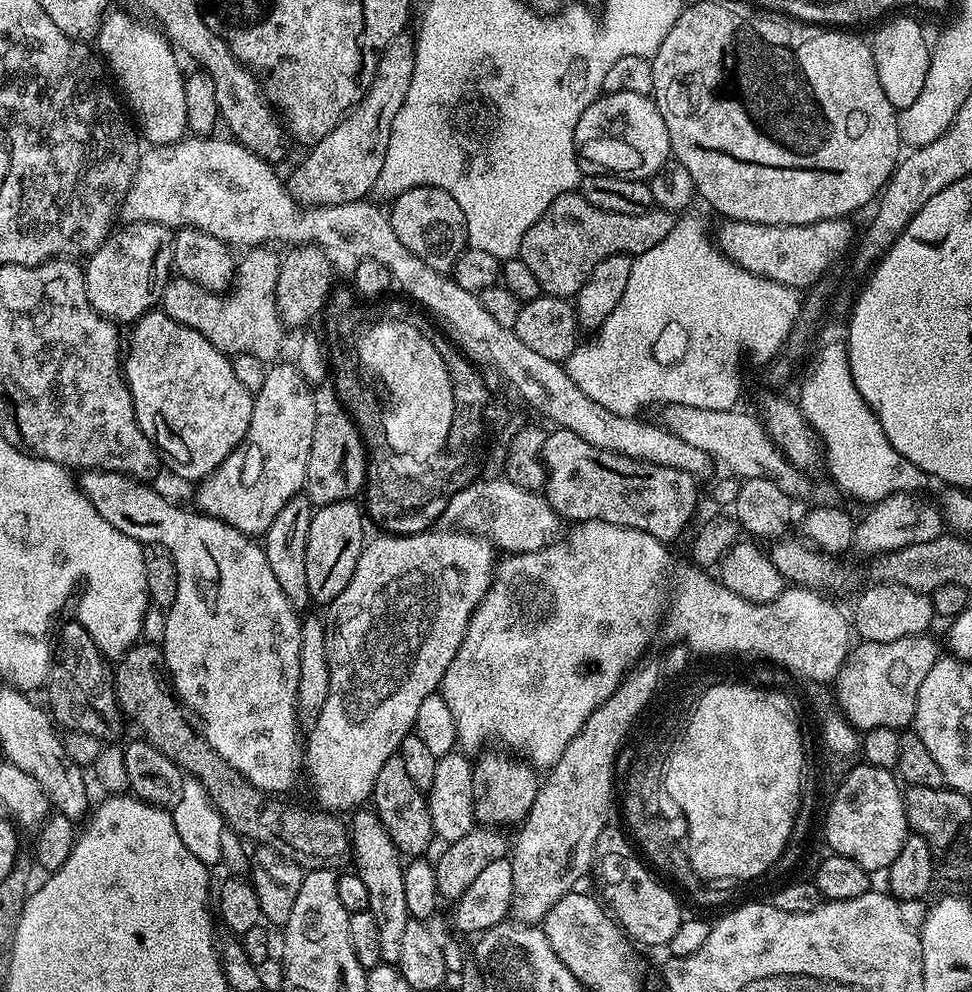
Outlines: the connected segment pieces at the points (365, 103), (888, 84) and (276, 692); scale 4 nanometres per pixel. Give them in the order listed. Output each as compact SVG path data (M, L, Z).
M408 34L395 36L380 53L380 61L378 62L378 70L374 74L374 82L370 82L370 90L366 90L366 94L354 107L348 112L347 116L342 118L342 122L338 122L338 126L334 126L334 130L330 130L330 134L326 134L326 138L322 138L318 143L311 145L307 149L308 157L297 166L292 172L292 177L287 177L286 184L290 189L292 196L301 205L315 206L318 204L338 204L340 202L354 202L362 200L373 191L378 182L378 174L382 174L382 162L386 162L386 146L390 146L390 130L394 124L394 118L398 114L398 110L402 110L402 102L406 102L406 94L410 91L410 78L414 78L414 58L416 57L416 41Z
M896 18L882 25L878 32L871 36L870 47L886 98L890 99L897 110L908 108L925 85L931 60L930 42L928 44L921 26L910 18Z
M84 470L79 473L78 483L86 494L86 498L110 522L112 526L122 534L141 542L155 542L166 546L166 550L172 556L172 561L178 574L178 594L174 598L172 607L167 609L164 620L164 644L162 651L164 654L164 666L172 677L172 687L176 689L177 696L184 701L184 705L190 709L196 719L200 721L204 729L204 737L226 758L238 774L242 774L254 787L269 794L284 794L296 784L296 779L301 779L302 769L304 768L304 754L306 751L305 741L302 739L302 725L298 719L298 650L302 646L300 637L301 617L297 609L290 606L286 594L282 594L282 586L278 586L278 578L274 578L274 570L270 570L270 562L266 562L266 554L263 547L253 537L245 536L236 528L230 527L226 522L215 520L199 510L191 507L179 508L176 504L171 504L160 492L155 492L152 486L147 483L133 480L131 476L124 475L123 472L101 472L99 470Z

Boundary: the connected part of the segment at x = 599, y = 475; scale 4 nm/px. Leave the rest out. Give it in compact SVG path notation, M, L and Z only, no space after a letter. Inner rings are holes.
M565 428L547 433L543 462L547 472L543 495L565 521L572 520L568 522L601 520L673 542L696 512L697 477L682 470L607 452Z

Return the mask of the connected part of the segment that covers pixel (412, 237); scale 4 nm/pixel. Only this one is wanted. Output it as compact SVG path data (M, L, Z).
M411 188L395 197L391 204L388 221L394 226L394 234L398 234L398 242L402 242L406 250L418 254L426 266L434 266L434 270L445 274L451 273L464 249L469 247L462 206L458 206L458 202L441 188Z

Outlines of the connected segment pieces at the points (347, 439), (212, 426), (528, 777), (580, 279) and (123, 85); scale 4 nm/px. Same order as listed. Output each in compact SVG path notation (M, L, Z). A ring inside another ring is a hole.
M344 410L338 412L321 411L316 417L314 426L314 442L310 442L310 462L306 495L313 505L333 504L343 500L351 500L365 487L368 475L368 463L363 438L352 421L352 417Z
M164 311L146 313L131 325L130 331L132 337L126 340L122 371L134 402L136 421L145 434L154 438L157 449L166 457L167 467L169 464L184 480L199 482L244 440L252 417L253 393L238 382L229 357L210 346L198 330L190 330L190 326L182 326L182 322L174 322L174 318Z
M481 751L472 765L472 801L476 819L484 826L519 825L530 814L530 806L534 806L541 777L533 765L507 751L488 751Z
M579 191L563 192L554 198L554 202L550 202L542 218L538 218L538 222L526 230L518 258L526 262L530 270L534 270L541 293L574 298L602 258L641 256L646 250L658 246L662 228L664 232L674 230L677 219L677 213L655 206L646 214L614 214L610 210L598 210L598 206L590 206L590 202L586 202Z
M112 10L105 15L100 26L99 40L99 55L122 96L124 91L123 99L126 104L128 99L127 107L143 139L148 139L147 143L152 146L174 144L177 140L185 139L189 131L184 89L186 76L184 72L180 73L180 64L176 61L177 49L167 35L159 27L151 28L146 21L139 20L128 12Z

